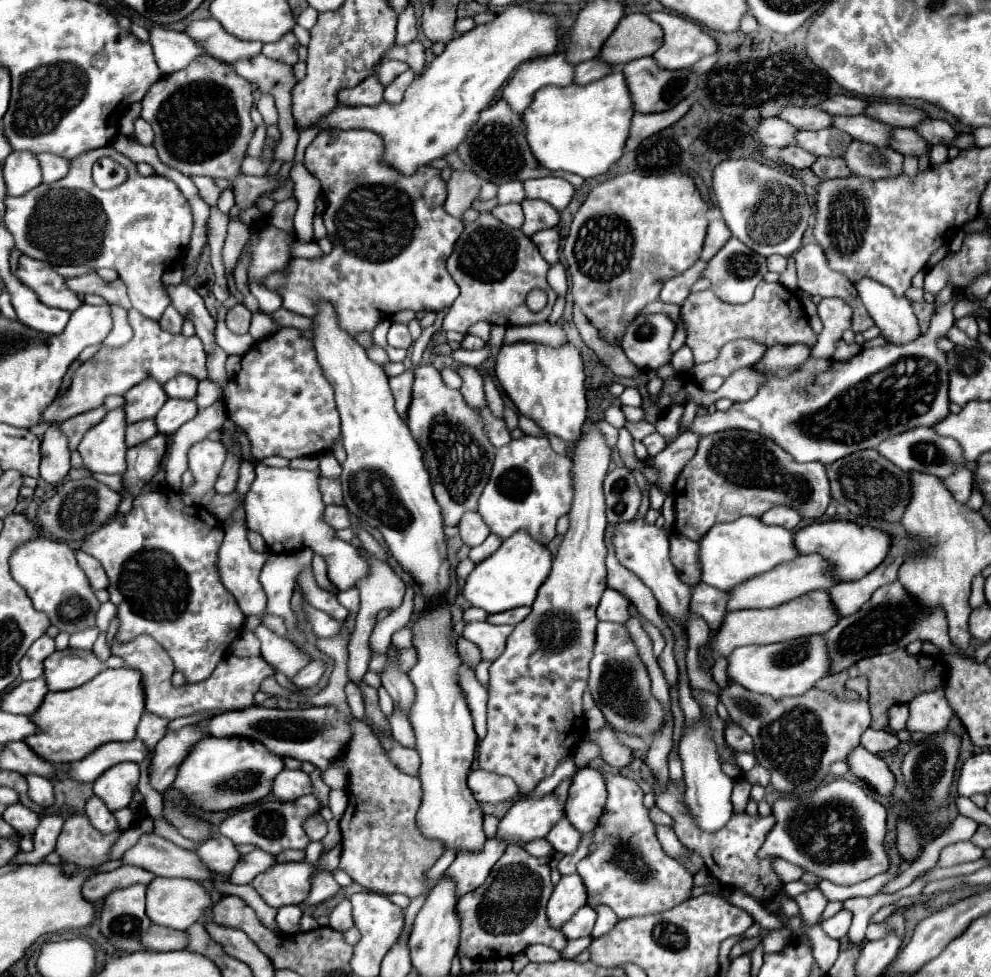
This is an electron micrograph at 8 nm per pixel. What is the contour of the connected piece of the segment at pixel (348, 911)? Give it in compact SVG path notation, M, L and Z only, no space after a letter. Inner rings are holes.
M348 898L342 900L342 902L332 910L332 914L330 914L330 926L332 926L334 930L340 930L340 932L354 926L354 920L352 920L352 904L350 904Z

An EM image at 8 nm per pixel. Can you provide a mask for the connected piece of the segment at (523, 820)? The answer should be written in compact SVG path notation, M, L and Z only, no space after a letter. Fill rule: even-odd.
M556 792L542 798L520 798L502 818L496 836L522 846L534 838L544 838L562 816L564 800Z

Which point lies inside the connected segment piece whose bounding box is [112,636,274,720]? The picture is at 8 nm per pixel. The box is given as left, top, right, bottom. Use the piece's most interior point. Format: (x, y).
(233, 684)

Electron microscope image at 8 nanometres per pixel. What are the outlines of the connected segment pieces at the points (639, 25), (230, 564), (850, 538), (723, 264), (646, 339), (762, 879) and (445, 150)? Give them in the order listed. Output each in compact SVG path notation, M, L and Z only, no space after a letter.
M628 14L620 20L604 44L600 60L620 66L630 60L652 56L662 44L662 28L648 14Z
M242 506L226 522L228 522L228 526L224 526L224 542L220 546L218 564L216 564L218 572L220 572L220 580L222 580L224 588L236 598L244 616L258 616L266 610L266 594L258 580L260 570L266 562L266 554L258 554L250 548L250 542L246 538L246 516L244 516Z
M846 520L814 522L796 532L796 548L800 548L800 554L820 552L822 556L828 556L828 560L832 560L832 564L840 568L840 578L844 582L860 580L862 576L872 572L886 558L890 546L892 546L892 538L888 532L874 526L860 526L856 522L846 522Z
M730 238L726 242L726 246L712 258L708 260L702 278L710 280L710 290L724 302L748 302L754 296L754 288L758 286L758 282L764 278L766 274L766 264L764 264L764 256L752 252L746 244L742 244L736 238Z
M666 314L636 316L622 336L622 350L640 370L660 370L670 362L672 336L674 322Z
M646 766L640 768L640 776L642 776L642 780L652 788L652 792L654 792L654 796L656 796L656 806L658 806L662 812L666 812L666 814L670 814L670 816L674 818L674 832L676 832L676 836L680 838L680 842L682 842L686 848L690 848L692 852L700 854L700 858L704 860L708 872L710 872L714 878L718 878L718 880L720 880L724 886L728 886L728 888L734 888L734 886L744 888L744 890L750 892L768 912L780 910L776 898L784 894L784 890L782 890L784 884L782 884L782 880L776 876L776 872L772 872L772 858L764 858L764 860L762 860L762 858L756 856L756 850L760 850L760 844L764 844L766 832L772 830L772 824L774 824L772 816L760 816L760 814L750 816L750 814L746 814L746 812L742 812L742 814L732 812L732 818L728 820L728 824L726 824L724 828L720 828L718 832L704 832L704 830L698 828L694 816L690 814L690 810L688 810L688 806L686 806L686 802L684 802L684 792L686 792L684 780L680 780L680 782L668 780L666 790L664 790L664 788L656 782L656 778L652 776L652 772L650 772Z
M510 6L506 12L498 14L496 20L490 24L476 26L466 34L458 34L452 42L446 44L444 52L432 60L432 64L408 86L404 100L400 104L380 102L378 106L338 106L332 114L324 116L316 122L320 130L324 128L366 128L376 132L384 140L384 154L382 160L386 166L392 166L404 176L416 174L418 168L428 166L432 160L444 158L464 142L468 130L478 122L480 112L492 104L500 88L512 78L514 70L528 60L548 56L552 50L556 52L558 38L556 38L556 18L552 14L536 12L524 6Z

